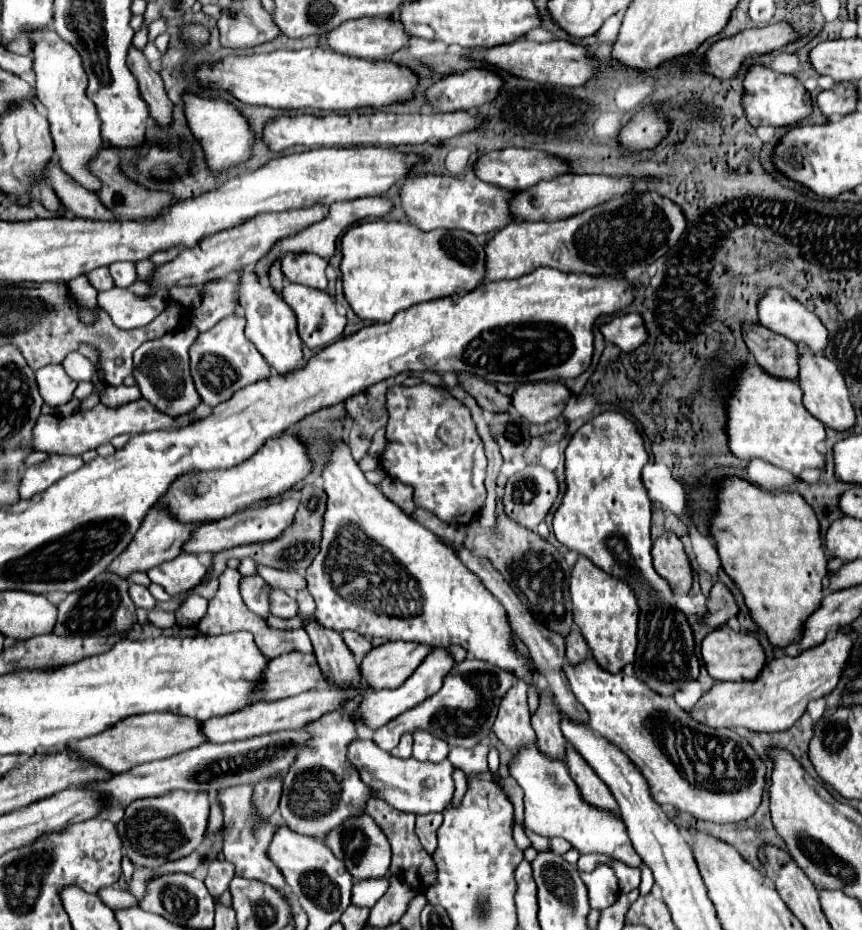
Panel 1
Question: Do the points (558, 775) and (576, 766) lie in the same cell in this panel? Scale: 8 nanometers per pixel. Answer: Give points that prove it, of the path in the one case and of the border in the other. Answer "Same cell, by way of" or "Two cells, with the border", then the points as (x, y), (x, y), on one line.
Two cells, with the border (563, 760), (564, 763), (567, 763), (569, 774), (573, 778), (574, 783), (577, 783), (581, 798), (590, 804)

